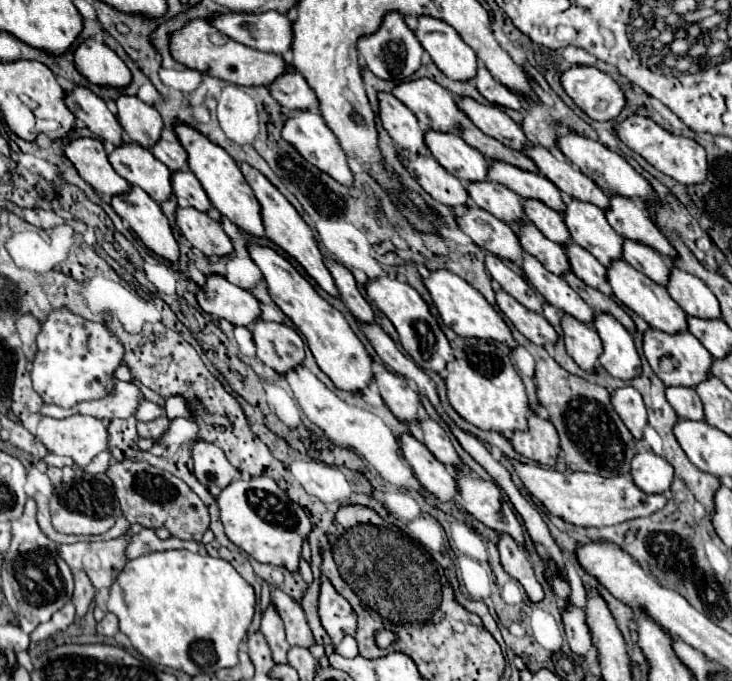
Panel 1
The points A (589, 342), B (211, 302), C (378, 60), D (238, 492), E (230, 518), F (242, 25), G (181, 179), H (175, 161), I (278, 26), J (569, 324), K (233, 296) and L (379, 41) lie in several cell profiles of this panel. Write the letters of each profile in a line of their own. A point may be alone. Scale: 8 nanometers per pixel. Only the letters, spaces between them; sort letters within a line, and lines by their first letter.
A J
B K
C L
D E
F I
G
H

